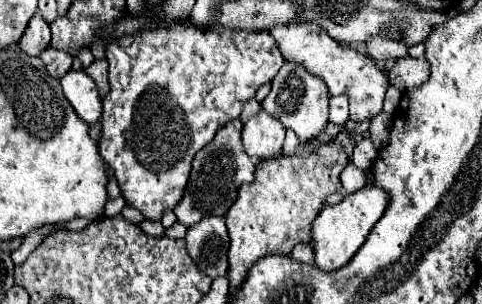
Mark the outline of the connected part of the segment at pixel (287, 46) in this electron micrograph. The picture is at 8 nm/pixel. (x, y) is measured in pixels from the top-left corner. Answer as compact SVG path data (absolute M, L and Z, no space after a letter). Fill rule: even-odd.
M317 23L271 27L269 33L275 39L277 49L281 51L281 55L287 63L295 63L295 65L303 67L309 75L321 79L327 85L331 97L341 95L341 93L348 96L349 118L352 121L363 123L365 119L373 119L381 113L383 97L385 97L389 83L387 83L387 75L383 71L379 71L377 65L369 57L335 43L327 35L327 31L323 31L323 27L319 27ZM357 103L359 103L359 109L357 109Z

